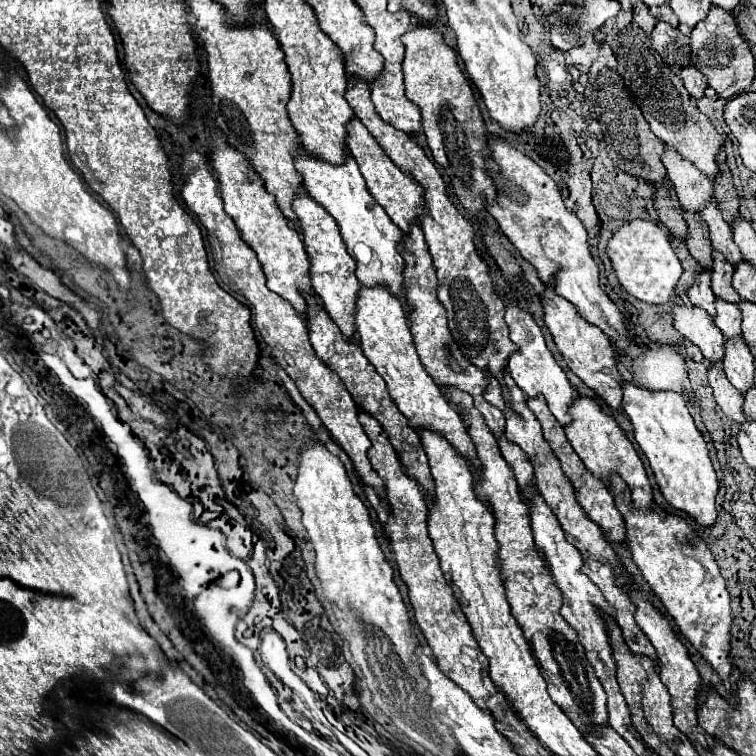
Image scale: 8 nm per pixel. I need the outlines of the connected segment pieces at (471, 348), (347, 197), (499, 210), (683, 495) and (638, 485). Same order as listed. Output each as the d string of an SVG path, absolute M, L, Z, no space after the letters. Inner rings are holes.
M347 76L347 92L345 98L349 106L355 110L355 116L367 126L367 130L375 136L375 140L383 146L387 156L401 166L405 172L409 172L423 188L423 202L425 202L425 214L419 218L421 230L425 232L425 242L429 244L429 252L433 256L433 264L437 268L437 296L447 308L447 320L449 330L455 338L455 342L461 346L465 356L481 370L491 372L501 384L503 384L503 368L507 364L507 358L517 350L517 344L509 338L509 326L505 324L505 304L497 296L493 282L489 278L489 266L485 258L479 254L475 246L475 228L473 224L459 214L455 204L451 202L447 194L447 184L443 182L443 176L437 168L437 164L427 158L425 150L415 142L415 138L409 132L397 130L395 126L387 124L377 112L371 102L369 82L359 80L357 76Z
M299 144L299 152L295 156L295 168L303 176L307 192L319 204L323 204L323 208L337 220L341 238L343 238L349 254L357 262L363 264L363 266L357 266L357 270L355 270L359 282L365 286L385 284L395 296L401 298L405 310L409 312L409 304L403 298L405 296L403 294L403 274L401 274L403 258L397 250L397 244L399 244L403 232L395 224L391 224L391 218L383 212L383 208L379 208L379 204L375 204L375 198L367 192L367 186L363 184L363 176L357 168L357 162L353 160L353 156L345 158L343 164L331 164L331 162L323 162L323 160L307 154L305 148ZM361 250L365 250L367 258L363 258L359 254Z
M489 136L487 140L489 146L493 146L493 158L499 166L499 172L491 172L497 196L487 204L487 212L497 220L501 232L513 242L521 256L535 266L541 282L549 282L555 276L555 292L575 304L585 320L599 326L617 350L625 350L629 342L621 312L601 290L599 268L589 254L587 232L581 220L573 212L567 212L555 180L505 138Z
M623 380L623 410L633 424L635 440L649 460L665 500L673 508L693 516L699 524L711 526L717 520L717 476L709 458L707 442L697 430L683 396L677 392L653 392Z
M577 394L577 398L571 402L571 408L567 412L571 412L571 424L567 424L565 434L567 434L573 450L585 462L587 470L593 472L601 480L607 480L611 472L617 472L629 484L633 504L637 508L651 508L653 496L651 496L651 486L649 486L645 466L643 466L641 458L637 456L633 444L629 442L625 430L619 426L619 422L611 414L607 414L595 398L583 396L583 394Z

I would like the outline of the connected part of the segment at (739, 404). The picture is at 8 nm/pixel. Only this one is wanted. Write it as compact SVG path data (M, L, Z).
M713 364L709 368L709 384L713 388L715 394L715 402L719 404L719 408L737 424L745 424L747 416L743 414L743 394L737 392L733 388L733 384L727 380L723 366L721 364Z

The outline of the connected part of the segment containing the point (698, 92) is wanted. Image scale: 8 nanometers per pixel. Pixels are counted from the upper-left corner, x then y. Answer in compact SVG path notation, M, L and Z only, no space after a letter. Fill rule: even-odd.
M693 66L683 68L681 78L683 78L683 84L685 84L691 98L697 98L697 100L703 98L703 92L707 88L707 78L697 68L693 68Z

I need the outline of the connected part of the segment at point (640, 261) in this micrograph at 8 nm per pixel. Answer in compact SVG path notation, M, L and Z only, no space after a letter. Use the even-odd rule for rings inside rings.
M631 220L623 224L607 244L607 254L615 268L621 286L635 298L649 304L667 304L675 294L681 278L681 262L677 260L667 228L651 220Z

